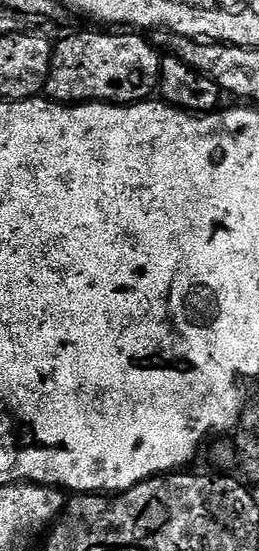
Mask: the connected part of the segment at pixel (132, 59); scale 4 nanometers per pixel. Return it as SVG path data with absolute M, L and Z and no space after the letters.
M127 30L99 31L103 32L64 35L58 41L60 44L54 45L46 95L68 106L88 102L126 106L150 101L159 87L160 49L154 43L151 45L143 36L130 36L123 32Z

